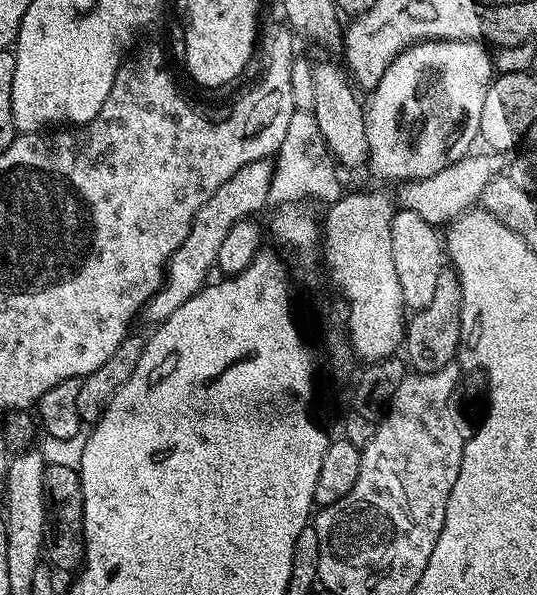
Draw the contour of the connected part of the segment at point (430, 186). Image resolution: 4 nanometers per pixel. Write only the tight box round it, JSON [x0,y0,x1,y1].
[397,151,503,227]

